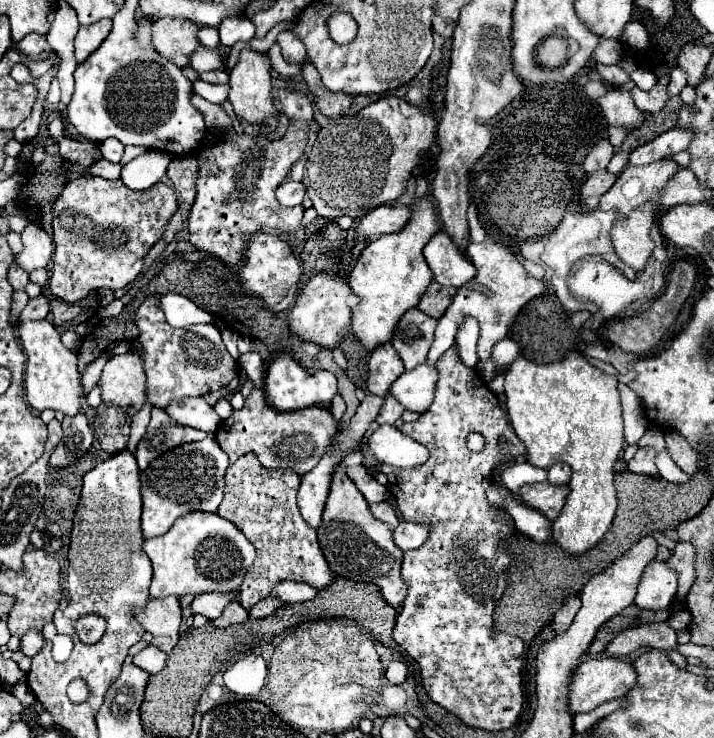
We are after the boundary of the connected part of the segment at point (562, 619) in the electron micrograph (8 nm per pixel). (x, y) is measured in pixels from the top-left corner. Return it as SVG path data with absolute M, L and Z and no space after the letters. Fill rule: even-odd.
M571 595L565 599L563 607L555 613L555 619L553 619L553 629L555 633L563 633L575 619L575 613L579 609L579 595Z

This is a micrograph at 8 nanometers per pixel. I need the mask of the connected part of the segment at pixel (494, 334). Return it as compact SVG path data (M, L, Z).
M485 239L483 243L471 243L471 245L467 247L467 255L469 255L469 259L473 261L473 265L477 267L477 277L475 277L475 279L477 279L481 285L489 287L491 293L493 293L493 297L487 299L487 297L481 295L481 293L467 291L465 287L461 287L461 289L457 291L453 303L449 305L447 313L455 313L455 319L457 319L459 325L461 325L467 317L477 319L477 323L479 323L479 327L481 327L481 335L479 335L479 343L477 343L477 355L479 355L481 361L485 361L485 359L491 357L491 347L493 347L493 343L499 341L499 339L503 339L503 337L507 337L509 327L513 325L513 321L515 321L517 313L521 311L521 307L523 307L527 301L531 301L533 297L541 295L545 285L543 285L543 281L529 277L527 271L523 269L523 265L515 259L515 255L513 255L507 247L503 247L503 245L499 245L499 243L491 241L491 239Z

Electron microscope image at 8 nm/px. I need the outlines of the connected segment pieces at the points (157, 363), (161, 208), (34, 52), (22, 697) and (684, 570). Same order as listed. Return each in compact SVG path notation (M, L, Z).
M149 295L137 309L135 323L139 327L141 359L147 373L147 401L155 407L165 407L169 401L181 397L199 397L211 391L219 391L239 373L237 361L227 353L221 333L215 325L189 325L175 329L165 321L159 307L159 295Z
M79 177L69 181L53 201L53 275L49 289L55 297L75 303L91 289L123 289L141 267L145 253L159 241L167 221L177 211L175 191L159 181L151 189L127 189L121 179Z
M29 33L27 37L23 37L21 41L15 43L17 51L33 61L43 61L49 57L49 53L53 53L53 49L49 47L49 43L45 41L43 35L37 35L37 33Z
M27 683L15 685L15 687L13 687L13 695L15 695L23 705L27 705L27 703L33 703L33 701L35 701L35 697L33 697L31 689L27 687Z
M681 541L673 549L671 557L665 561L665 565L677 573L679 585L677 585L675 599L681 601L681 603L687 599L687 593L689 593L693 581L695 581L693 563L695 563L695 549L689 543L681 543Z

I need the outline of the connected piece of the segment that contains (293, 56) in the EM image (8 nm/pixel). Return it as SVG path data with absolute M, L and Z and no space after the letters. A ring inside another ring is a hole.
M281 31L279 37L277 37L277 41L279 41L281 49L283 49L285 61L289 61L293 65L303 65L305 63L307 49L305 49L305 45L297 37L293 37L291 31Z

